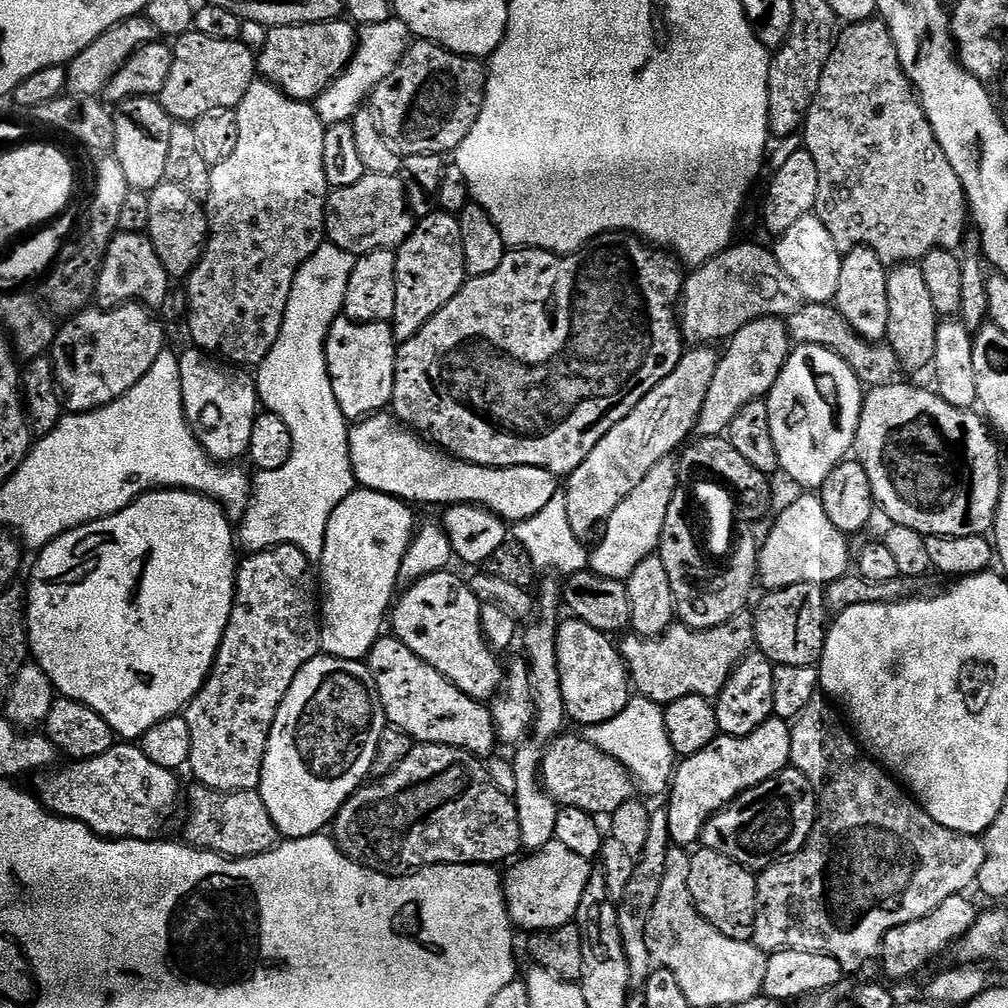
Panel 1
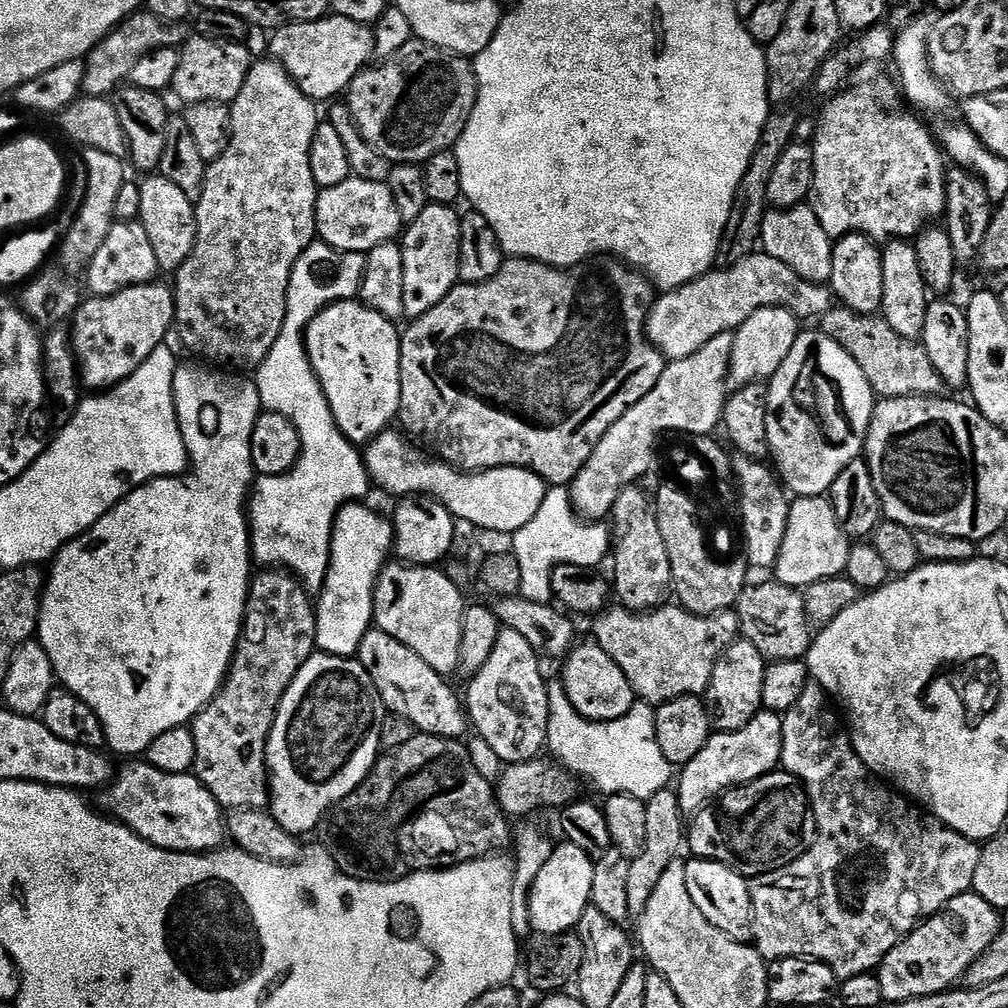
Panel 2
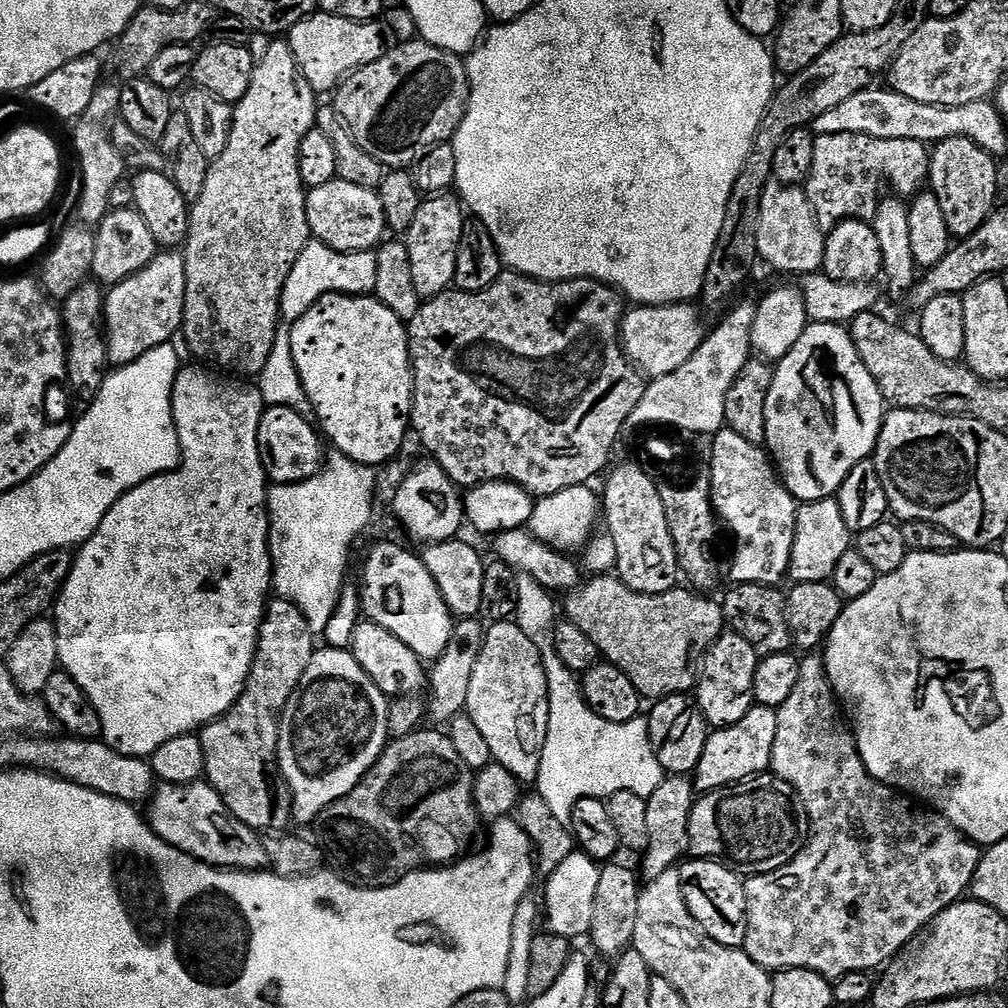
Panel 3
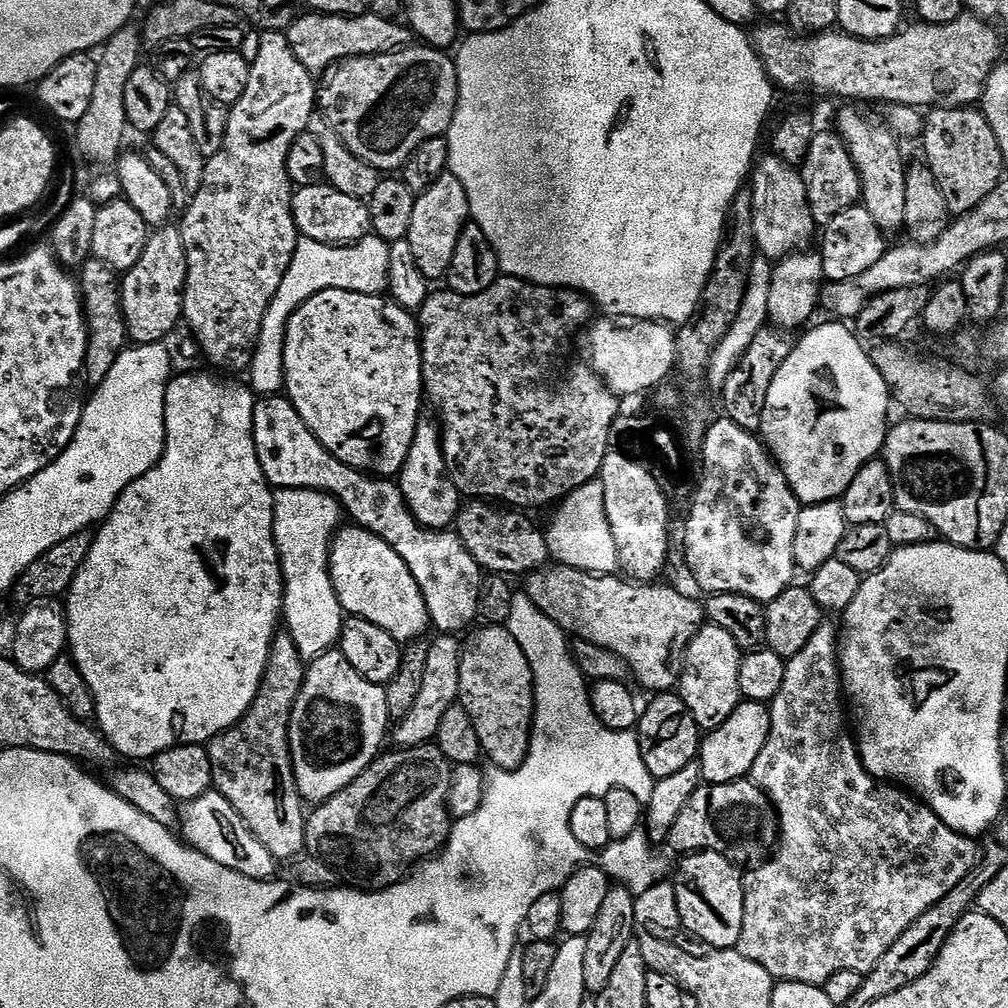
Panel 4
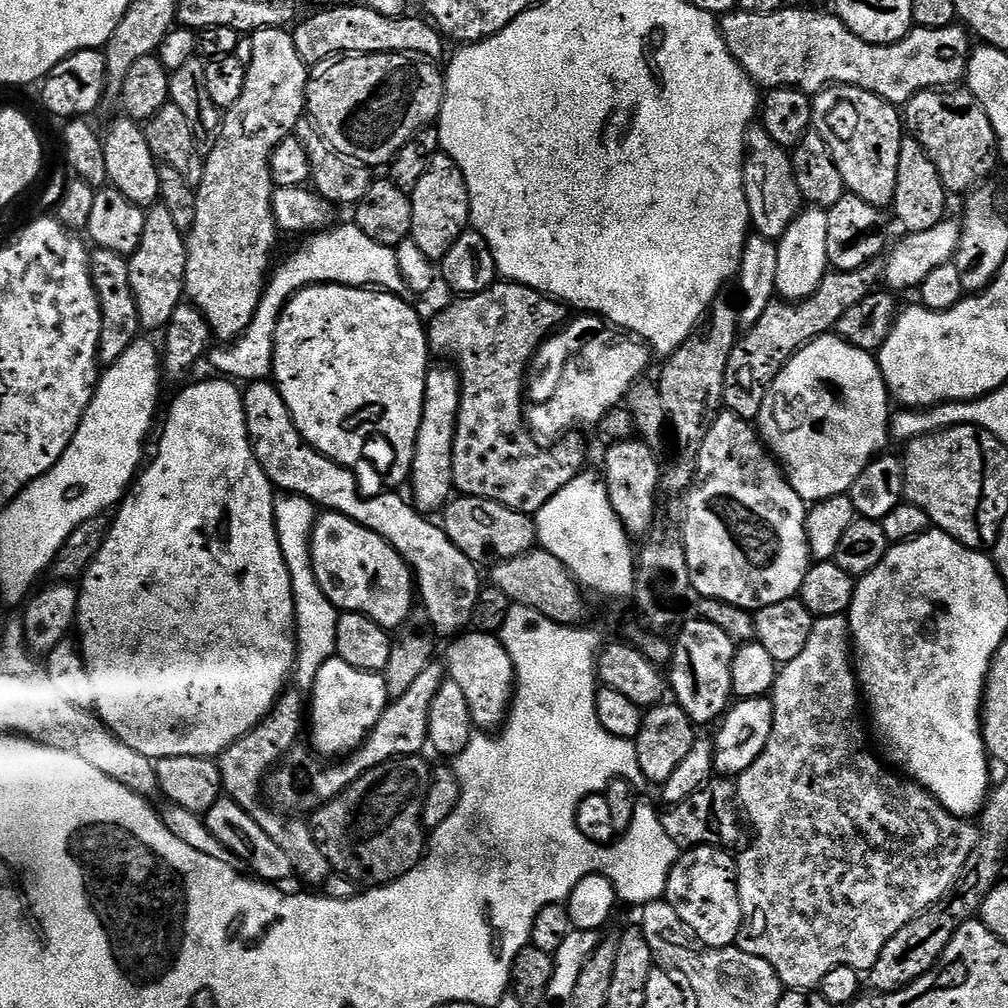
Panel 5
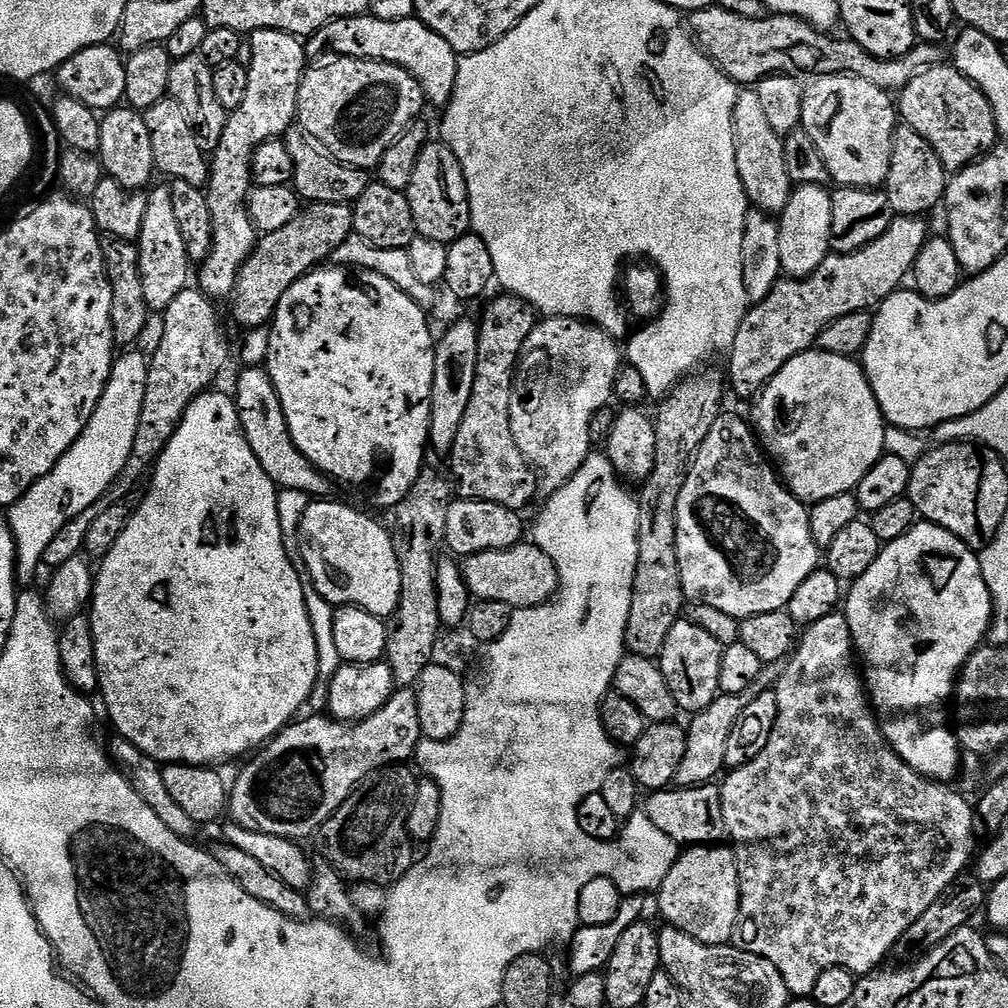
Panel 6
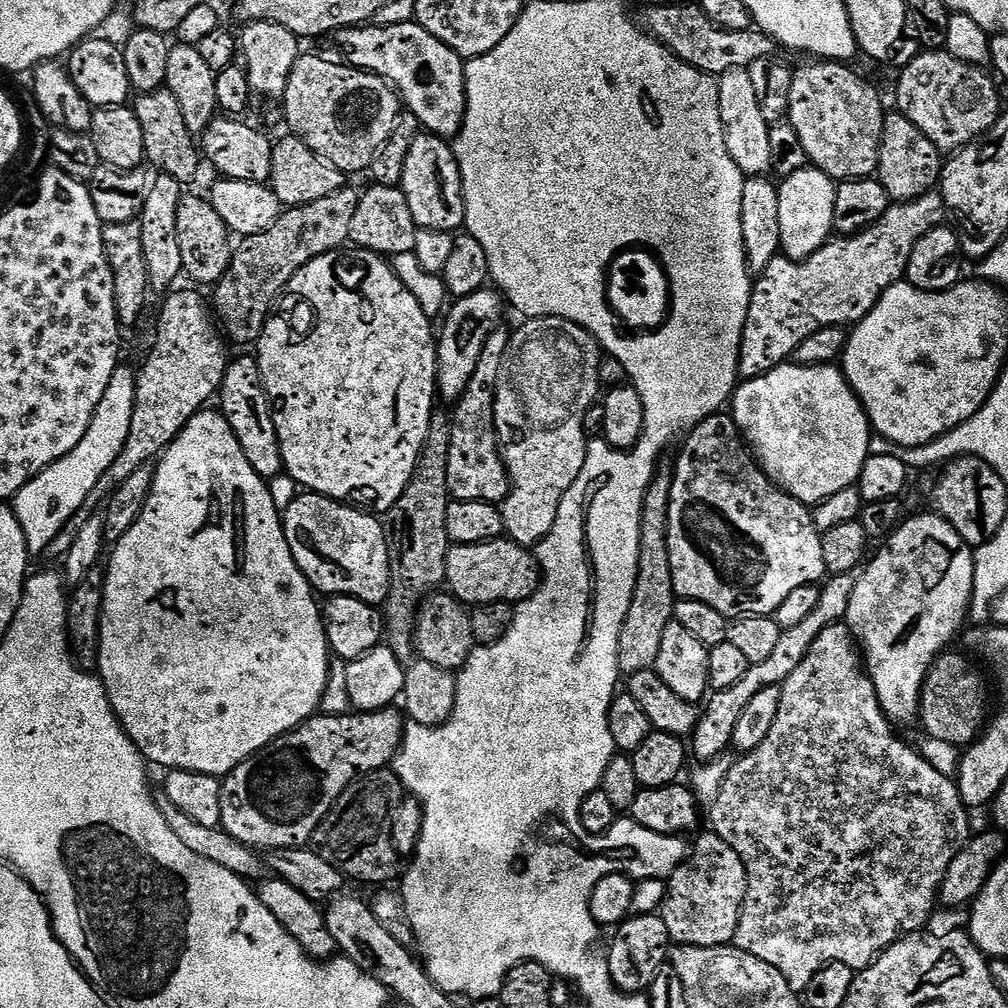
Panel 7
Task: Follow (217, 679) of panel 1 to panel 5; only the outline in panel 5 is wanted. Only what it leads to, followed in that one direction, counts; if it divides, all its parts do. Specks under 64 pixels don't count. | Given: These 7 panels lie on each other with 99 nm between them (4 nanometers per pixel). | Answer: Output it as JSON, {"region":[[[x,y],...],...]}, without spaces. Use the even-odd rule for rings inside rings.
{"region":[[[296,690],[285,691],[268,717],[258,726],[254,726],[254,730],[238,738],[238,742],[234,742],[218,757],[218,763],[223,795],[242,806],[242,810],[249,812],[254,822],[258,822],[258,826],[266,830],[267,836],[286,854],[286,858],[290,858],[293,873],[297,877],[301,876],[308,884],[322,886],[329,878],[330,869],[326,862],[326,854],[322,854],[322,850],[318,850],[318,842],[314,842],[311,827],[303,819],[285,816],[284,813],[266,806],[264,797],[268,777],[276,771],[280,761],[297,747],[299,740],[296,739],[300,736],[300,727],[303,724],[305,727],[305,697]]]}

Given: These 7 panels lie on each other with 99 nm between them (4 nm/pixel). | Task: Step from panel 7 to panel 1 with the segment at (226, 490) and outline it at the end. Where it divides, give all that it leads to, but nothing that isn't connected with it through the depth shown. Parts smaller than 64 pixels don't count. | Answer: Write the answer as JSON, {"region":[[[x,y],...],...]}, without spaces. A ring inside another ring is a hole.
{"region":[[[191,350],[179,353],[180,381],[182,382],[182,398],[184,399],[184,416],[195,434],[197,442],[205,448],[217,462],[232,462],[235,456],[243,457],[250,446],[250,430],[254,430],[254,422],[258,415],[258,397],[256,381],[247,376],[245,369],[221,362],[207,352]],[[183,488],[145,492],[113,516],[63,532],[45,548],[39,549],[37,556],[40,557],[28,576],[28,584],[26,583],[26,623],[31,659],[44,671],[46,678],[50,678],[53,689],[63,699],[77,700],[90,706],[112,727],[113,733],[121,741],[139,741],[140,737],[146,734],[146,730],[150,730],[150,726],[158,726],[158,722],[166,718],[181,715],[208,680],[208,671],[212,669],[236,597],[237,544],[233,521],[223,507],[200,492]]]}

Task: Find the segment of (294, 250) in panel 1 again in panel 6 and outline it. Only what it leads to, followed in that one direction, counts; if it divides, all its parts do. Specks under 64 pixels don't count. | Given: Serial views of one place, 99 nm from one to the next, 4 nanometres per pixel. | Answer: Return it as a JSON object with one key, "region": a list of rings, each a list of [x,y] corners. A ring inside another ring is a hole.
{"region":[[[258,30],[251,33],[246,44],[246,67],[250,83],[246,85],[246,99],[238,110],[230,113],[226,122],[226,130],[222,130],[222,142],[218,142],[218,150],[211,153],[210,167],[208,170],[208,183],[206,195],[210,206],[210,218],[214,226],[210,254],[205,260],[199,261],[200,283],[198,288],[213,301],[231,297],[234,286],[238,282],[238,274],[246,262],[246,258],[252,252],[258,239],[258,229],[252,223],[252,217],[248,214],[246,197],[254,187],[252,179],[252,156],[268,140],[283,137],[289,128],[293,127],[296,120],[296,106],[298,104],[298,90],[306,71],[306,48],[301,37],[291,36],[278,30]]]}

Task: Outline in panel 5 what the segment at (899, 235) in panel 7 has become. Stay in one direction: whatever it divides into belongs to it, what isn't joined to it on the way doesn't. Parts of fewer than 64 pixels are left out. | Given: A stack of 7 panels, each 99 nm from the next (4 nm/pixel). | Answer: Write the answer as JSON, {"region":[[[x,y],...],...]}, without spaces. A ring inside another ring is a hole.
{"region":[[[876,262],[853,272],[832,270],[825,276],[818,290],[810,294],[810,298],[799,302],[774,302],[766,306],[762,318],[758,318],[758,322],[754,322],[754,326],[737,339],[726,362],[724,408],[743,420],[755,421],[760,415],[762,402],[774,378],[778,378],[778,374],[790,362],[790,358],[794,358],[794,354],[801,352],[811,340],[829,335],[835,329],[838,318],[842,318],[842,314],[846,314],[850,306],[858,306],[862,298],[877,291],[881,280],[882,268]]]}

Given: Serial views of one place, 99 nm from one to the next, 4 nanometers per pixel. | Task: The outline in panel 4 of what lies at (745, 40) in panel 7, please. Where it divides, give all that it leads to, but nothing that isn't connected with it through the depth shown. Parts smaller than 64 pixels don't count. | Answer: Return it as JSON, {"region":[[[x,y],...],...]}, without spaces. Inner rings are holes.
{"region":[[[971,14],[954,18],[954,22],[946,22],[946,26],[916,22],[913,28],[905,27],[897,31],[895,36],[887,36],[884,40],[859,40],[843,30],[797,34],[780,22],[764,23],[768,24],[762,25],[756,33],[753,31],[750,39],[760,55],[760,61],[764,63],[768,79],[777,89],[812,87],[820,92],[829,92],[832,96],[841,96],[844,102],[881,100],[884,106],[905,104],[921,110],[966,108],[975,105],[983,97],[988,75],[1002,60],[1001,33],[989,21]]]}

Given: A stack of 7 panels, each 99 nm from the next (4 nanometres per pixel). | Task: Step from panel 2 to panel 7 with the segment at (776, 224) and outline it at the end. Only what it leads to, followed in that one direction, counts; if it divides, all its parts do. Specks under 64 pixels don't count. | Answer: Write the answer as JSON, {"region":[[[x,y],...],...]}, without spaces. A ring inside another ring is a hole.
{"region":[[[730,70],[719,77],[718,94],[720,95],[720,121],[724,127],[726,150],[734,158],[734,166],[744,172],[745,177],[768,176],[772,172],[770,156],[770,125],[758,106],[758,97],[754,82],[750,82],[747,70]]]}

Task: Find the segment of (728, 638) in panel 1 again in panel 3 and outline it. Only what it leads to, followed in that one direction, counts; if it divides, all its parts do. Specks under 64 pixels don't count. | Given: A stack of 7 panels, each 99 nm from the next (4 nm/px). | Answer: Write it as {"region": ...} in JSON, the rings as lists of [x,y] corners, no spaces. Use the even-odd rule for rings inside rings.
{"region":[[[596,574],[588,579],[563,597],[567,623],[587,634],[601,657],[634,682],[641,697],[649,696],[649,701],[655,702],[667,696],[691,693],[708,647],[726,630],[723,603],[719,599],[707,600],[704,597],[707,595],[684,586],[672,588],[666,594],[638,594],[612,574]]]}

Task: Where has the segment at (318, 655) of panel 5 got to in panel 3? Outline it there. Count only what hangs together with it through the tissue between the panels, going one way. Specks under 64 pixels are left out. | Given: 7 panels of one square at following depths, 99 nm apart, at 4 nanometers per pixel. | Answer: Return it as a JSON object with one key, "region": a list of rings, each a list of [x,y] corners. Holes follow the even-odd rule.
{"region":[[[335,450],[327,453],[326,459],[323,461],[319,472],[314,473],[308,480],[304,480],[300,484],[277,484],[269,487],[268,490],[268,549],[270,550],[270,558],[272,559],[272,587],[275,595],[279,599],[286,602],[292,602],[294,606],[302,612],[302,618],[306,618],[306,622],[310,626],[313,634],[323,634],[330,618],[334,615],[335,607],[339,604],[339,598],[342,590],[346,586],[344,575],[348,572],[348,551],[352,548],[352,543],[363,534],[368,528],[368,523],[372,520],[372,499],[375,498],[376,492],[376,472],[375,467],[367,464],[359,464],[344,456],[341,452]]]}

